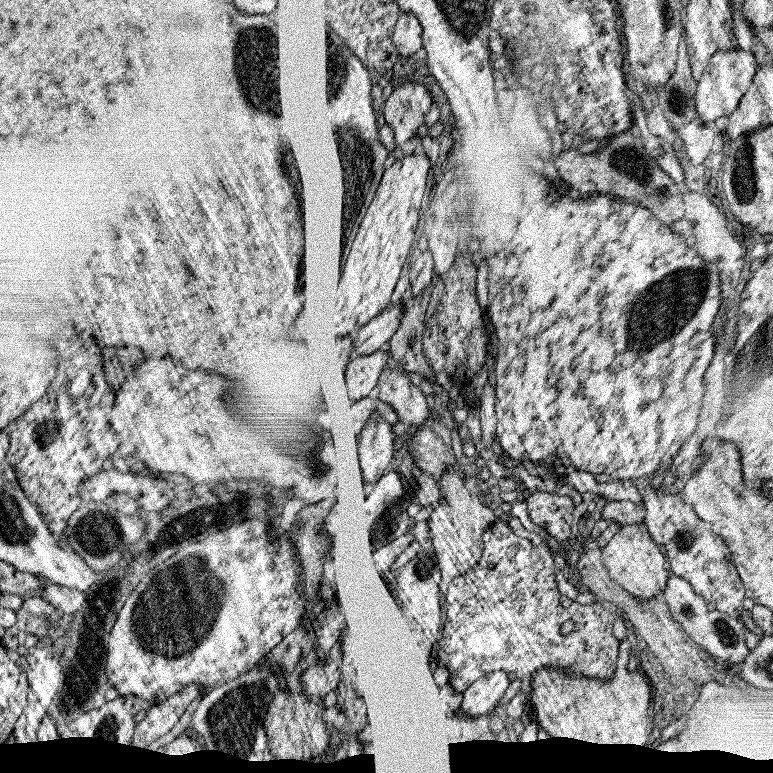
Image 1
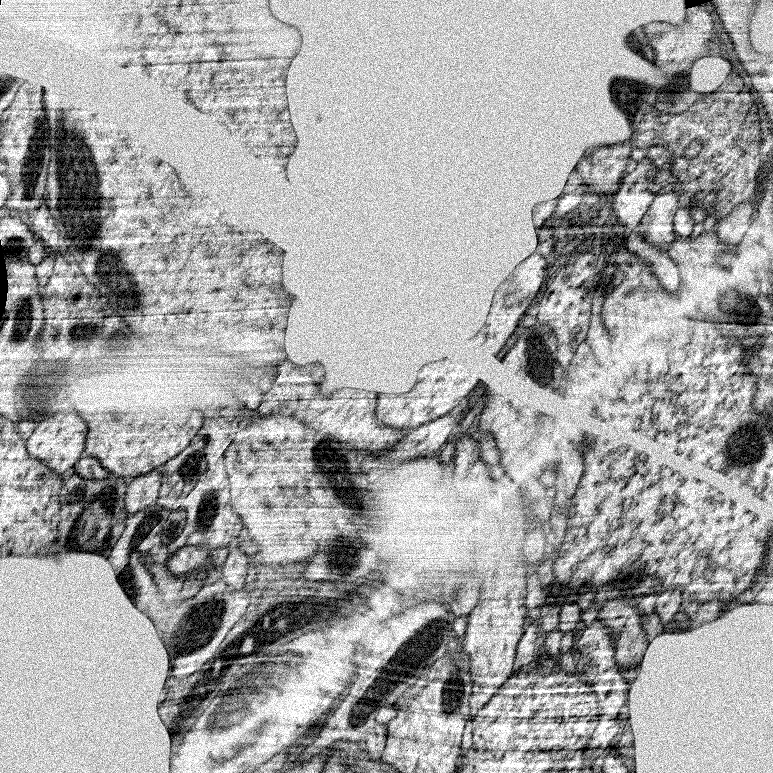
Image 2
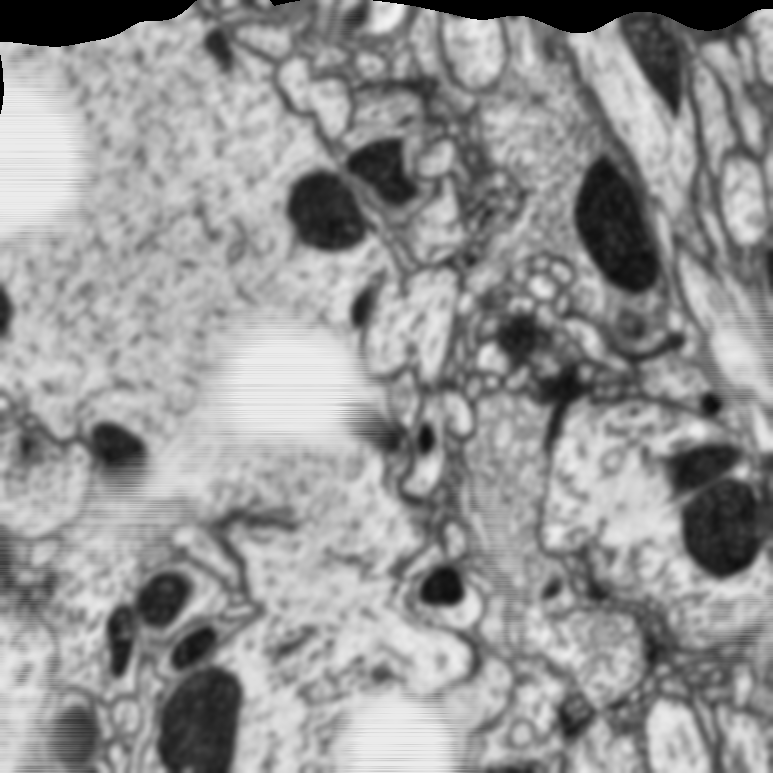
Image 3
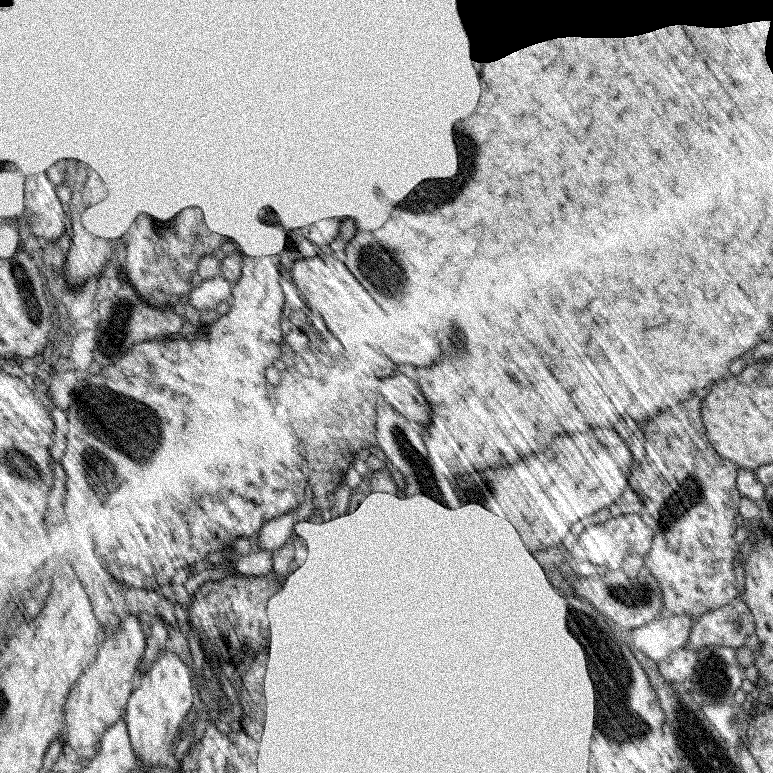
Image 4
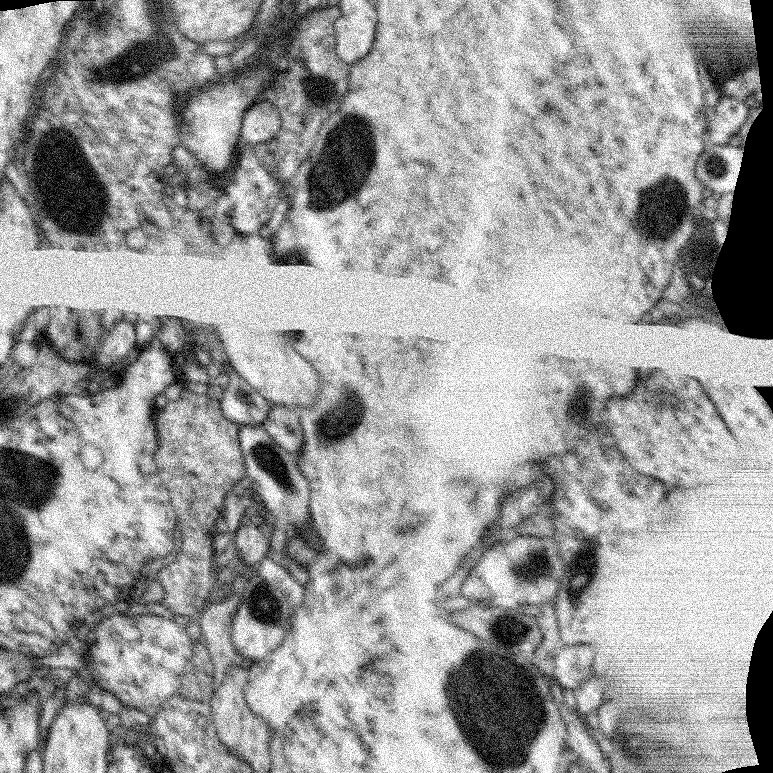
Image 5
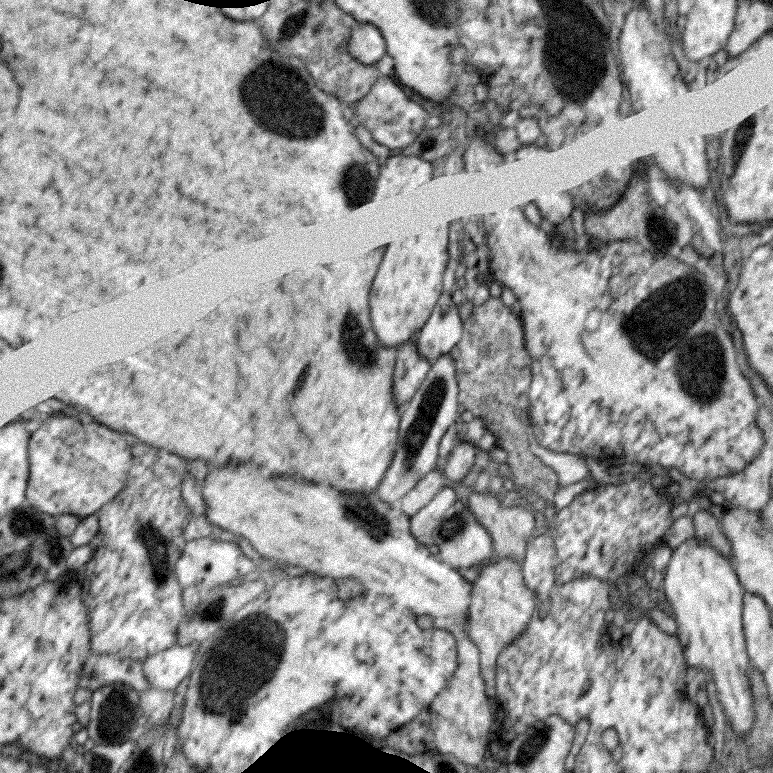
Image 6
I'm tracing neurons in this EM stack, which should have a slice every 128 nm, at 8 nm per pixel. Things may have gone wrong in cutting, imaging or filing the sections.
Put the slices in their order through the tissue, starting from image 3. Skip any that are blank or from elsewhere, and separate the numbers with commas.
3, 5, 6, 4, 1, 2

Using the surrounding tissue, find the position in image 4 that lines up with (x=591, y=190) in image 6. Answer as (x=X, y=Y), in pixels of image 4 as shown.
(x=176, y=303)

